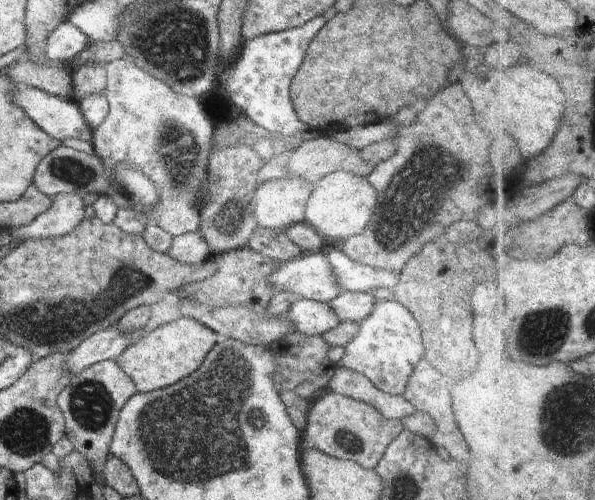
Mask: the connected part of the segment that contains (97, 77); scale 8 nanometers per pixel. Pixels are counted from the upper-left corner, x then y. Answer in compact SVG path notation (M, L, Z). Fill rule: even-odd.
M87 62L81 65L72 75L73 96L72 100L90 95L103 95L106 89L106 72L104 65Z

